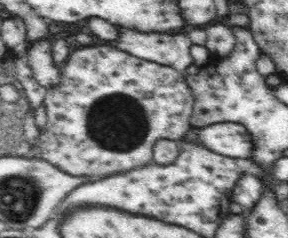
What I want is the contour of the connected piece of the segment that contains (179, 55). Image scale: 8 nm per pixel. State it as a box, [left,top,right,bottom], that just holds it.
[113,28,194,73]

